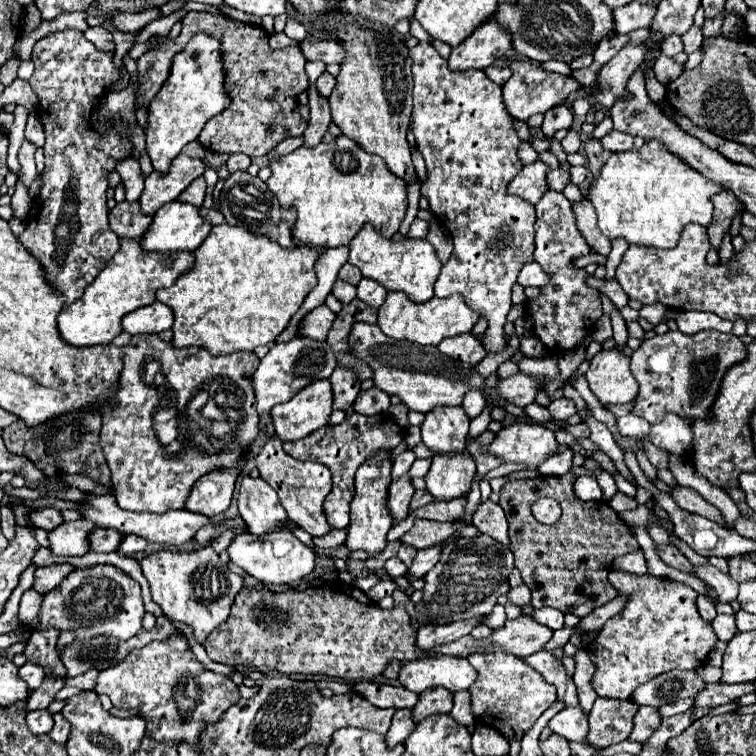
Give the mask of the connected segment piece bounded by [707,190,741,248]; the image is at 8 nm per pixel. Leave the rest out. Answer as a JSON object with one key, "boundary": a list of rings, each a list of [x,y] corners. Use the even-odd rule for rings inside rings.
{"boundary":[[[725,190],[725,192],[717,194],[717,196],[713,196],[713,204],[715,204],[715,212],[713,212],[711,224],[707,226],[707,232],[709,232],[711,246],[719,248],[725,230],[729,230],[731,220],[733,220],[735,212],[737,212],[741,206],[739,206],[735,194],[731,194],[729,190]]]}

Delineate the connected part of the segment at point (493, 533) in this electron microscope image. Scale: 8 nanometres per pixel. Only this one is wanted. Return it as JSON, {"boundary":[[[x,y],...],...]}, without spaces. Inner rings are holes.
{"boundary":[[[481,502],[475,516],[473,526],[477,526],[479,532],[489,534],[493,540],[499,540],[499,544],[509,544],[509,524],[505,518],[503,508],[497,502]]]}

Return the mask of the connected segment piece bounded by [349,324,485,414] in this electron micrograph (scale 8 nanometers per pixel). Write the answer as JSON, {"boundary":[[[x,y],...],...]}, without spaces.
{"boundary":[[[353,324],[349,334],[349,344],[355,350],[355,356],[365,360],[375,376],[375,386],[387,394],[401,398],[409,410],[429,412],[435,406],[461,406],[463,396],[471,390],[481,390],[485,378],[471,364],[461,364],[437,350],[437,346],[419,346],[413,342],[401,342],[385,336],[379,326],[371,324]]]}

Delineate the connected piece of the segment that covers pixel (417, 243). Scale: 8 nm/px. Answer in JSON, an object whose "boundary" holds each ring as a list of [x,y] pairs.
{"boundary":[[[365,224],[363,230],[349,244],[349,262],[361,270],[365,278],[379,282],[387,290],[405,292],[413,302],[427,302],[433,298],[433,286],[441,270],[441,260],[437,258],[435,248],[421,238],[403,238],[399,242],[387,240],[371,224]]]}

